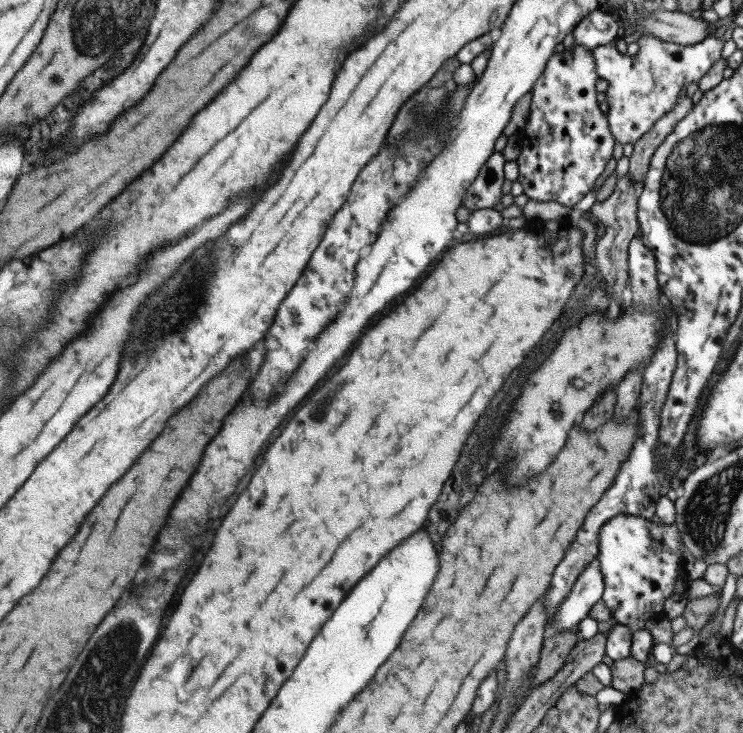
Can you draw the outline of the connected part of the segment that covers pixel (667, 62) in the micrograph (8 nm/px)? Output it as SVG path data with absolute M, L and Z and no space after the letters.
M644 35L640 50L634 57L628 57L615 49L614 44L596 46L592 50L598 78L607 81L605 91L605 113L610 133L619 144L634 144L647 132L655 120L660 119L683 94L686 84L695 82L719 59L724 40L712 35L701 42L682 45L665 42L653 36Z

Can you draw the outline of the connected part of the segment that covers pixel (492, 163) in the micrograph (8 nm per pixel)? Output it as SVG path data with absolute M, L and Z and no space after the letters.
M495 151L479 167L473 182L466 188L461 197L461 204L469 211L491 209L503 195L500 192L503 184L503 164L505 160L501 152Z

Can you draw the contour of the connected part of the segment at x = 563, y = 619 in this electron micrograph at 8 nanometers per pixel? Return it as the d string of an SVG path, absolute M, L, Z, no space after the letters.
M591 560L575 579L570 593L556 608L552 622L549 622L547 636L556 635L563 631L577 630L577 623L583 620L589 609L600 600L603 592L603 581L598 561Z

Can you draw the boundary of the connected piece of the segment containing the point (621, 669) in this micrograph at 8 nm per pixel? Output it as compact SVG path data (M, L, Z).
M631 658L614 660L610 666L611 688L628 693L638 689L643 684L643 662Z

